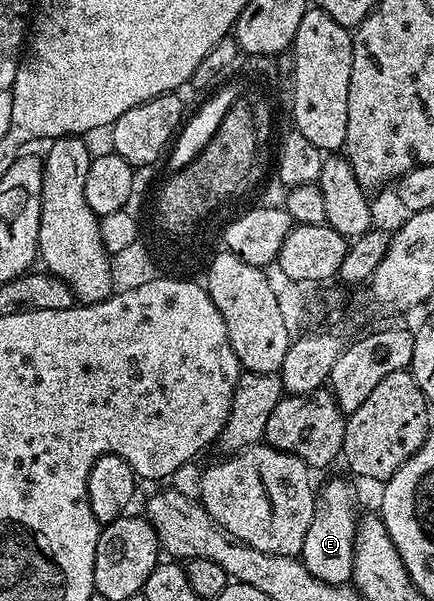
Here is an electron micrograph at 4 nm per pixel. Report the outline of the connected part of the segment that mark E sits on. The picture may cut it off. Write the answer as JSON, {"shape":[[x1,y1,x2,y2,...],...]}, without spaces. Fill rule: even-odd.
{"shape":[[332,479,324,488,319,488,314,517,310,521,310,529,306,529,306,541,302,541,298,556,306,569,310,569,314,577,318,577,318,581,326,581,330,585,352,583,358,514,356,515,356,487,351,483,353,480,348,479]]}

